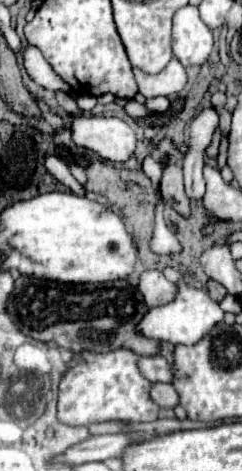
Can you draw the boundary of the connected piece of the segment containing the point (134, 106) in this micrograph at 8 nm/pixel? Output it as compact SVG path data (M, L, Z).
M127 101L123 109L125 109L125 113L127 113L129 117L133 117L133 119L137 119L137 117L147 117L147 115L149 115L147 107L139 105L137 101Z

